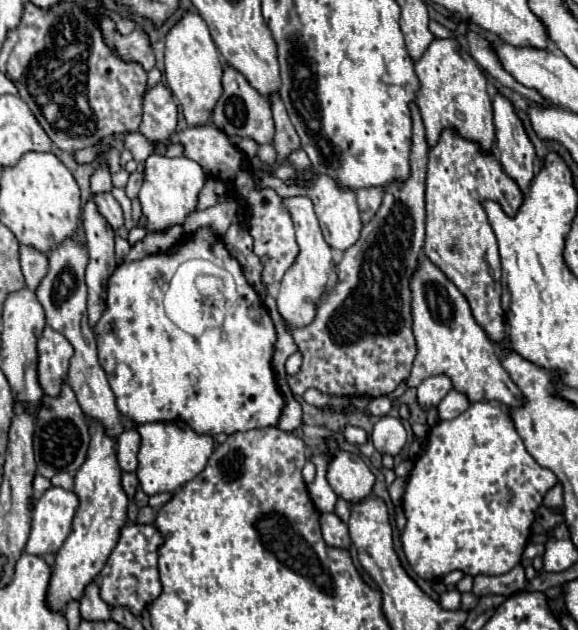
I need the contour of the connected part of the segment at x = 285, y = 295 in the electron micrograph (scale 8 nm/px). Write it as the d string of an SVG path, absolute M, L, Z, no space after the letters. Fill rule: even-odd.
M295 196L295 198L283 198L283 206L289 210L293 226L295 226L295 242L299 246L299 254L295 256L295 262L285 272L279 292L277 292L277 310L283 316L283 320L291 326L307 326L315 318L315 304L327 291L333 275L335 274L335 262L331 258L331 246L325 242L313 202L307 196Z

